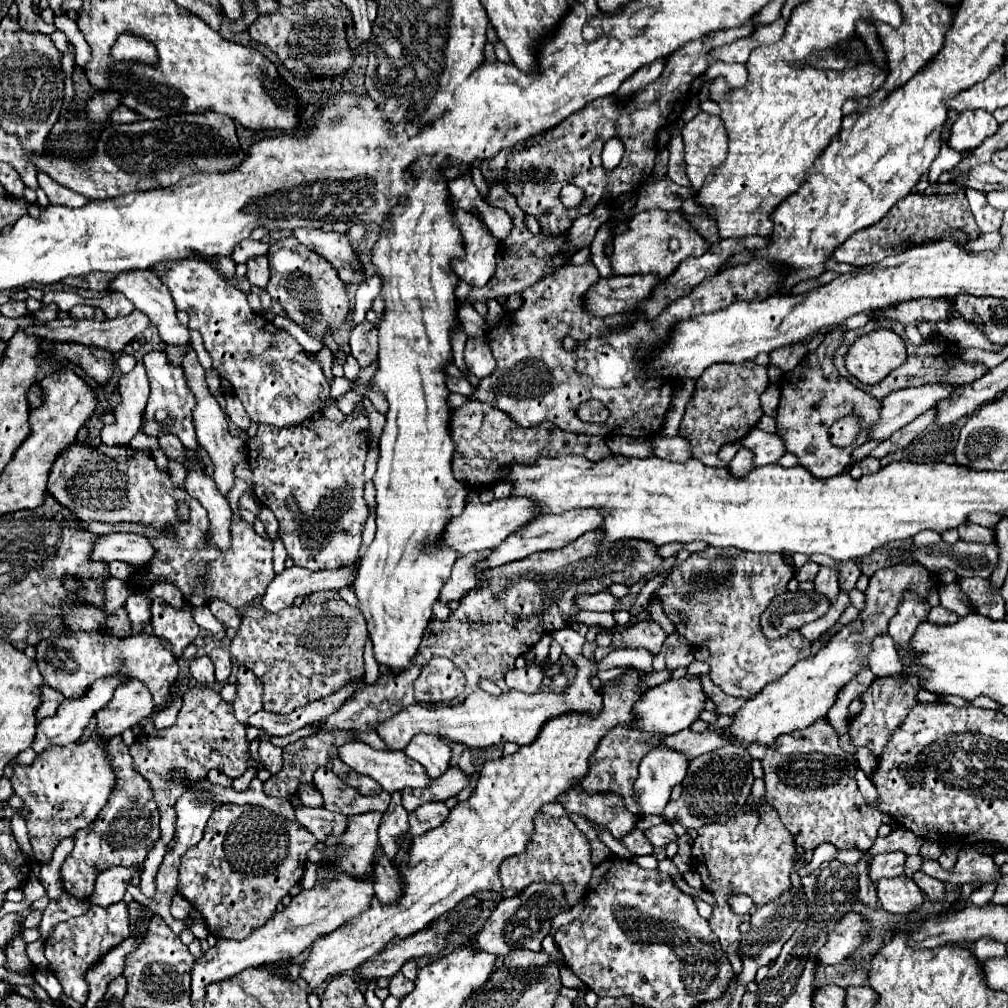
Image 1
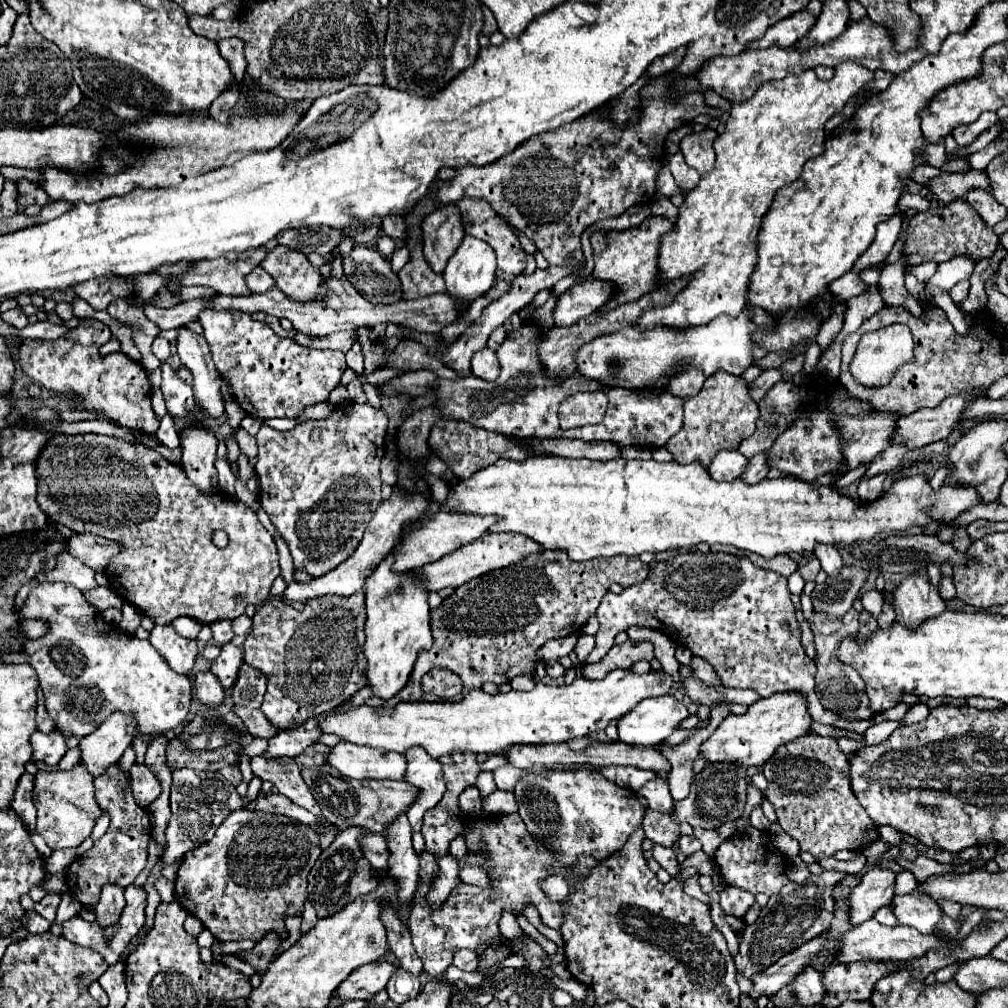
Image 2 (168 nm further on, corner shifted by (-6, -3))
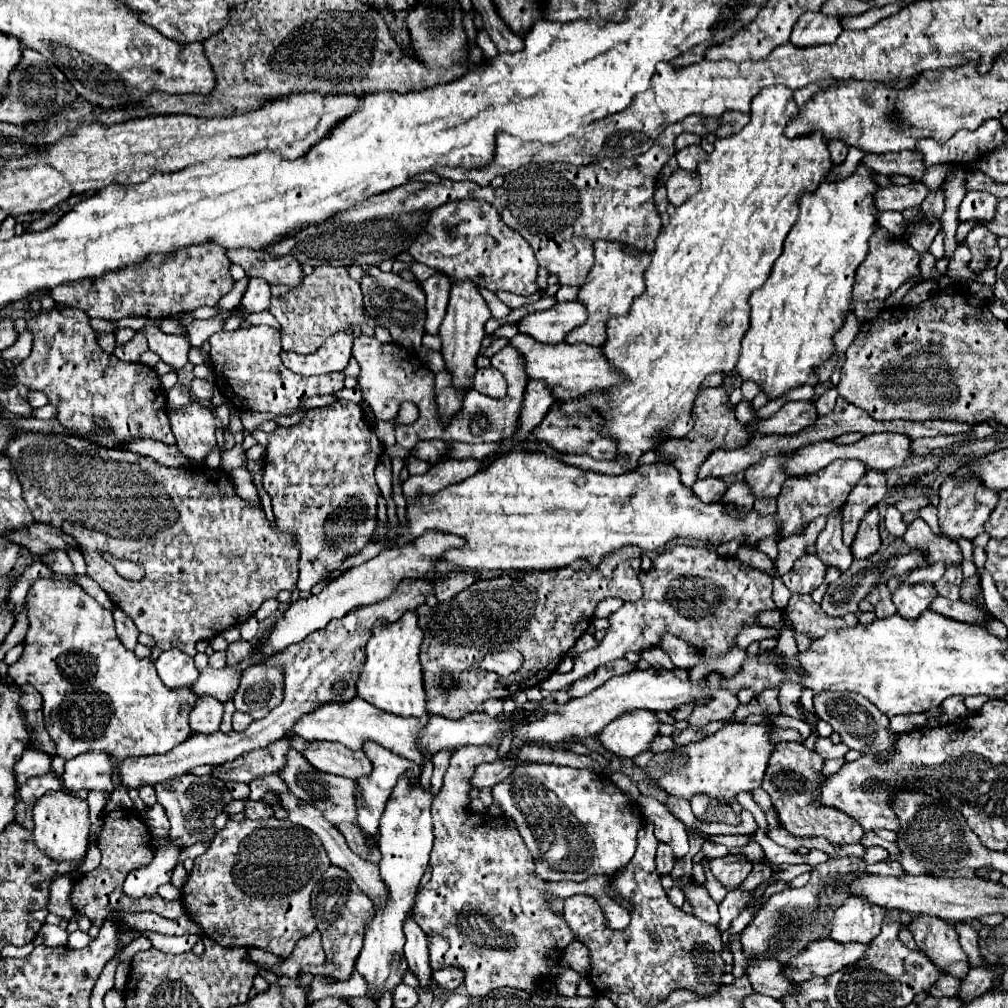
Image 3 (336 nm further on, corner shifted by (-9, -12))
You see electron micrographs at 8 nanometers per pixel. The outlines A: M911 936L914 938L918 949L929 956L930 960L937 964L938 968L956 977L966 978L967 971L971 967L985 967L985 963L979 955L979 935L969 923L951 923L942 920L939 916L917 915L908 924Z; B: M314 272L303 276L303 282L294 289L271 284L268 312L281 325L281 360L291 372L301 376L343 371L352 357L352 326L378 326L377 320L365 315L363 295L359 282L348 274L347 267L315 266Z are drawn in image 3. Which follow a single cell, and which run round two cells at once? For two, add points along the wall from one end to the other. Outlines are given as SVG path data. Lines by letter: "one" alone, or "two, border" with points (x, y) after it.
A: two, border (954, 923), (953, 928), (958, 936), (958, 943), (966, 955), (970, 967)
B: two, border (350, 331), (341, 330), (334, 333), (313, 352), (304, 354), (290, 350), (283, 351)

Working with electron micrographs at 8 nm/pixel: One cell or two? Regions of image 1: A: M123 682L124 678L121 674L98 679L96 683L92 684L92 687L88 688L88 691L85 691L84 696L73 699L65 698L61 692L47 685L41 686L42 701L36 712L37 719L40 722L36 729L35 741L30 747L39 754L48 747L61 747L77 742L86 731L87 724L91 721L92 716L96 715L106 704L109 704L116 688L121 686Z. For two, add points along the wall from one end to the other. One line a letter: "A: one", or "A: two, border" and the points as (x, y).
A: two, border (66, 698), (52, 716), (47, 716), (40, 720)

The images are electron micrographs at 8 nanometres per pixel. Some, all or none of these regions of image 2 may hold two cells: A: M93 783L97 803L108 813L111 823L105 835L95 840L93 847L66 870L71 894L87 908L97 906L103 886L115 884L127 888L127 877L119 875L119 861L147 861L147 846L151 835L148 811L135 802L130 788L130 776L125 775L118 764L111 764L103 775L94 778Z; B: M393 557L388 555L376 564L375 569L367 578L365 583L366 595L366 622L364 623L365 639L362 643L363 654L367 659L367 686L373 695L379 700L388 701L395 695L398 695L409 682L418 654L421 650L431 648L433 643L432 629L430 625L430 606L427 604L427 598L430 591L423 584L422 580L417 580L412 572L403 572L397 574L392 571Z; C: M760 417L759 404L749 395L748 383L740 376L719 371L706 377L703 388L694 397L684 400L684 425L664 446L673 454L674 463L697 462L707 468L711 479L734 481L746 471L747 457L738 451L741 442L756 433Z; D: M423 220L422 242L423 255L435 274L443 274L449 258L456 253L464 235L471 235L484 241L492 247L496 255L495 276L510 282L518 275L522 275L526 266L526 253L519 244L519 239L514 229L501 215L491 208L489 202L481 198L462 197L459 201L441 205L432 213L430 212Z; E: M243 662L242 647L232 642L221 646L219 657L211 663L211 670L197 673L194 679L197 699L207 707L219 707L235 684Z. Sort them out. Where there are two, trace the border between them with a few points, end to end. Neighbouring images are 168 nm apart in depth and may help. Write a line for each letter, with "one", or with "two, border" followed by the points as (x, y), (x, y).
A: one
B: one
C: two, border (737, 450), (721, 450), (707, 467)
D: two, border (453, 204), (458, 209), (458, 213), (461, 216), (462, 230), (466, 234)
E: two, border (210, 670), (218, 681), (227, 692)

